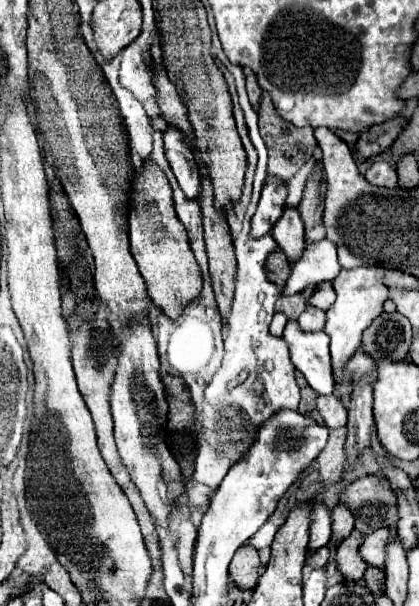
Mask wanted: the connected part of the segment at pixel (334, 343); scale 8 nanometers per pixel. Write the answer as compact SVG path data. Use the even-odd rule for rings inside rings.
M357 267L357 269L341 269L337 279L331 283L337 299L335 303L327 309L327 325L325 333L331 337L331 365L333 365L333 375L335 375L335 385L341 385L347 381L347 371L345 365L355 355L361 343L363 331L369 327L369 323L381 315L383 303L389 297L389 289L381 281L381 271L379 267Z

